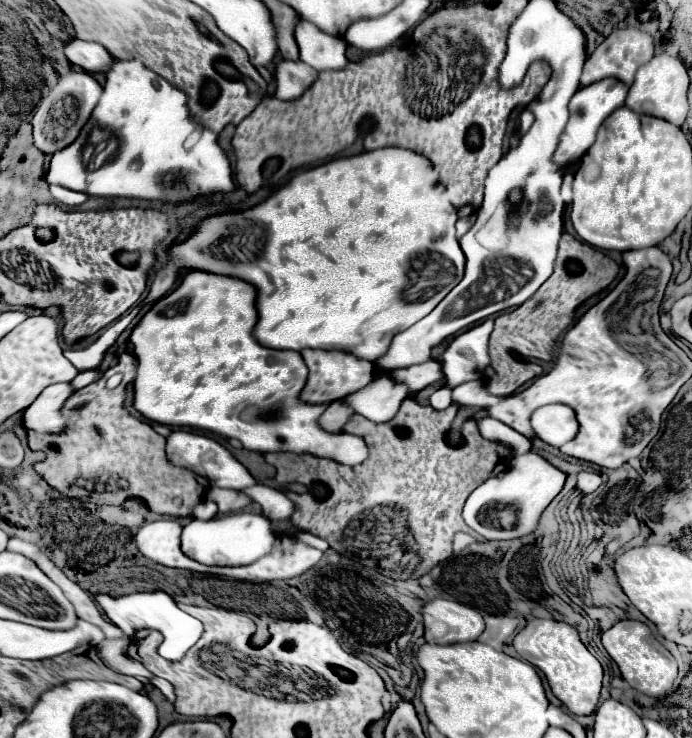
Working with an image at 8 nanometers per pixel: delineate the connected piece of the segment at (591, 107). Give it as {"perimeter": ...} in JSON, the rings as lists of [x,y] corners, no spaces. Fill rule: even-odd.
{"perimeter":[[[605,78],[605,80],[599,80],[591,86],[577,90],[575,96],[571,98],[571,102],[569,102],[569,122],[567,122],[563,134],[561,134],[561,142],[559,142],[559,148],[555,152],[555,162],[563,164],[563,166],[577,162],[595,142],[595,134],[597,134],[599,126],[603,124],[603,120],[613,110],[617,110],[625,104],[627,92],[629,92],[629,86],[615,80],[615,78]]]}

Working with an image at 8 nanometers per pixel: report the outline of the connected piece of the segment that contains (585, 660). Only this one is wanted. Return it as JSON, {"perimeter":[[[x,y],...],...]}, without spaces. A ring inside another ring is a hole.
{"perimeter":[[[531,620],[515,638],[513,648],[517,654],[539,668],[553,690],[553,694],[569,708],[571,714],[591,714],[599,702],[603,668],[599,660],[585,648],[573,626],[557,620]]]}

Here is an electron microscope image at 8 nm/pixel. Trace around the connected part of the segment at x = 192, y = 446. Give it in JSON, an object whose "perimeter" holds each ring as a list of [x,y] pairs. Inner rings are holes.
{"perimeter":[[[173,430],[167,436],[167,446],[165,446],[167,458],[171,464],[179,466],[179,468],[187,468],[203,478],[207,478],[211,484],[219,486],[219,488],[233,488],[233,490],[241,490],[247,486],[255,484],[255,478],[247,472],[247,468],[237,462],[233,458],[233,454],[223,448],[219,442],[215,442],[213,438],[201,436],[201,434],[193,434],[193,432],[185,432],[185,430]]]}

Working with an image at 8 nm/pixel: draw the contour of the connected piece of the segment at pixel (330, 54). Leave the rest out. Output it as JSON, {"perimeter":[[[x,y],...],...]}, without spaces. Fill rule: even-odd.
{"perimeter":[[[299,20],[295,26],[295,42],[299,48],[299,56],[315,70],[341,70],[347,64],[345,50],[347,44],[343,38],[331,36],[315,24]]]}

